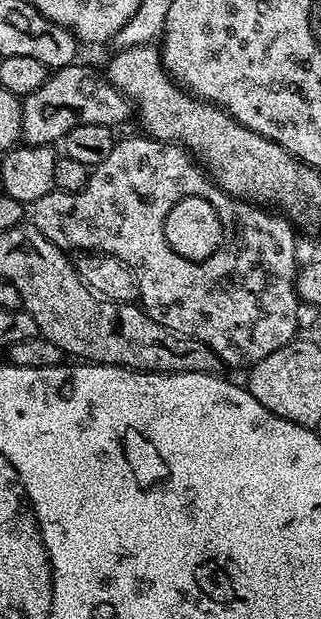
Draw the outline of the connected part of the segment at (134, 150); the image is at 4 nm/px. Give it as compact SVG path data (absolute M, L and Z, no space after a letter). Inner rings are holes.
M119 137L108 160L89 171L84 188L76 192L55 188L48 196L40 196L40 200L32 203L33 226L61 250L111 254L128 264L138 281L138 297L146 315L164 324L164 328L199 338L227 367L252 367L264 360L264 356L276 352L276 348L284 348L284 344L295 341L300 307L296 285L300 261L294 223L281 212L233 198L221 190L186 147L137 137ZM192 196L206 198L228 231L219 249L203 262L184 259L174 252L164 234L165 217L172 206L181 198Z

